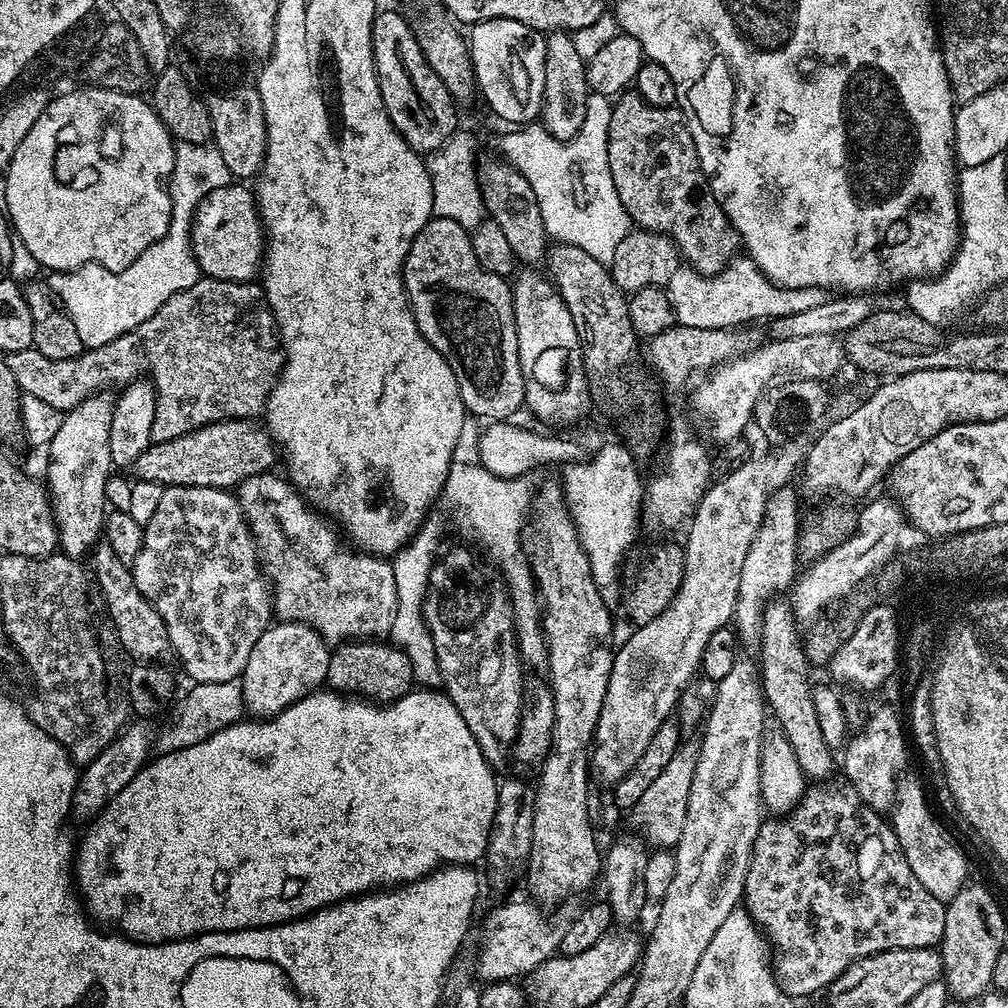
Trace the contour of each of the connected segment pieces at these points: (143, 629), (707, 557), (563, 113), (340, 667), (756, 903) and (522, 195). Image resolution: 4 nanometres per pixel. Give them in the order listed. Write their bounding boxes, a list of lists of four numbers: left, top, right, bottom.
[[90,542,172,662],[590,447,802,786],[538,31,590,140],[326,638,413,706],[742,782,945,997],[478,159,550,266]]

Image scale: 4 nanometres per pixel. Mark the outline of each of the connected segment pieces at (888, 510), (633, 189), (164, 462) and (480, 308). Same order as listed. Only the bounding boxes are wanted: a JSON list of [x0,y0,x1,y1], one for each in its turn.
[[790,498,906,626],[608,90,741,276],[135,419,278,489],[404,215,525,422]]

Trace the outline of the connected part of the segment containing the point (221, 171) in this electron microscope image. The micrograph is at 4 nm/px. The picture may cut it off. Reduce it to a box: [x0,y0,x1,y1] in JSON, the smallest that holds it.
[51,144,233,349]

